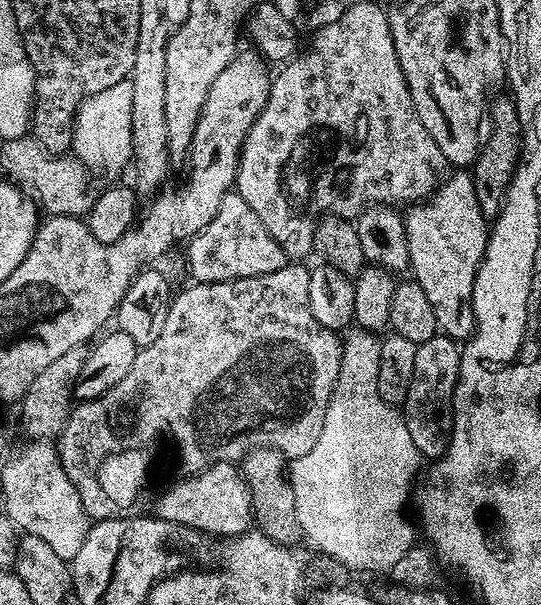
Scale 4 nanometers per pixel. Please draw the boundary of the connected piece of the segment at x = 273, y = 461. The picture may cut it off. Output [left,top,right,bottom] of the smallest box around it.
[239,444,303,546]

